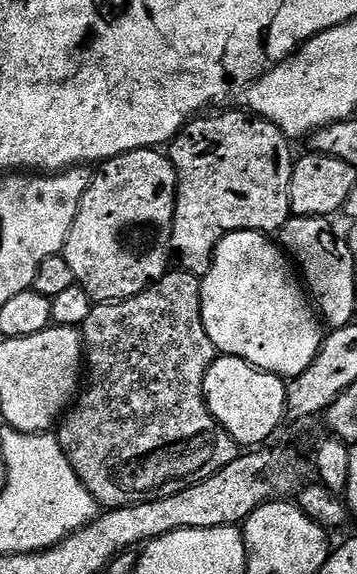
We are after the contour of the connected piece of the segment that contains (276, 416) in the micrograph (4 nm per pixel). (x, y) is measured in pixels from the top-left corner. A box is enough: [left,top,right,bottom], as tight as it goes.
[205,356,286,448]

